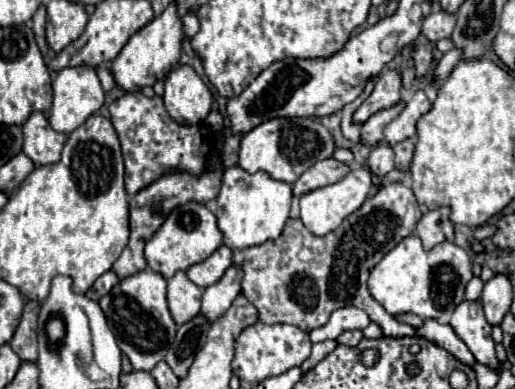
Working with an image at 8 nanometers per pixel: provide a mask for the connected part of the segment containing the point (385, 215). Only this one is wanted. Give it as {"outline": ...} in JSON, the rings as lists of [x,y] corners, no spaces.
{"outline":[[[389,183],[389,185],[383,185],[375,197],[369,197],[335,231],[331,231],[323,237],[311,235],[299,219],[289,219],[285,223],[279,239],[233,253],[233,265],[237,265],[243,271],[243,281],[241,281],[243,291],[241,293],[257,307],[261,323],[269,323],[269,325],[271,323],[291,323],[309,333],[313,329],[323,327],[335,309],[353,305],[353,307],[367,311],[369,319],[383,329],[385,337],[395,337],[395,339],[413,337],[415,329],[411,325],[397,321],[371,297],[371,293],[367,289],[367,279],[369,279],[369,271],[379,263],[379,259],[383,259],[383,255],[387,255],[387,251],[391,251],[405,237],[415,233],[415,225],[421,219],[421,215],[423,213],[419,211],[419,205],[417,205],[417,199],[415,199],[411,187],[407,187],[403,183]]]}

